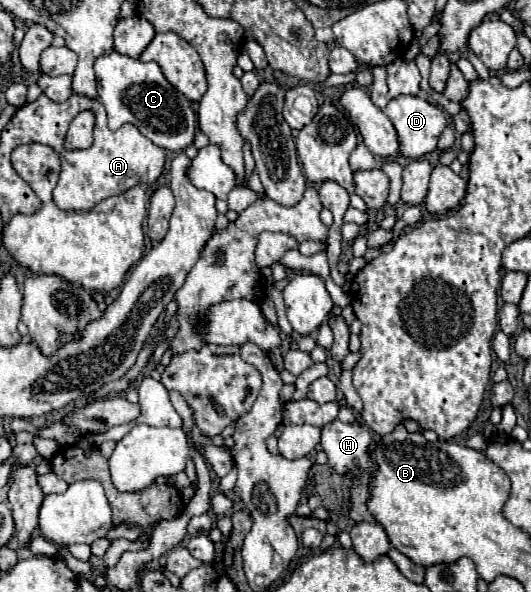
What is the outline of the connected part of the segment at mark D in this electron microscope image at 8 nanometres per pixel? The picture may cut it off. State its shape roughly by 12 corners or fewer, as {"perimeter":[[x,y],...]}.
{"perimeter":[[400,95],[384,107],[404,157],[436,151],[446,115]]}

